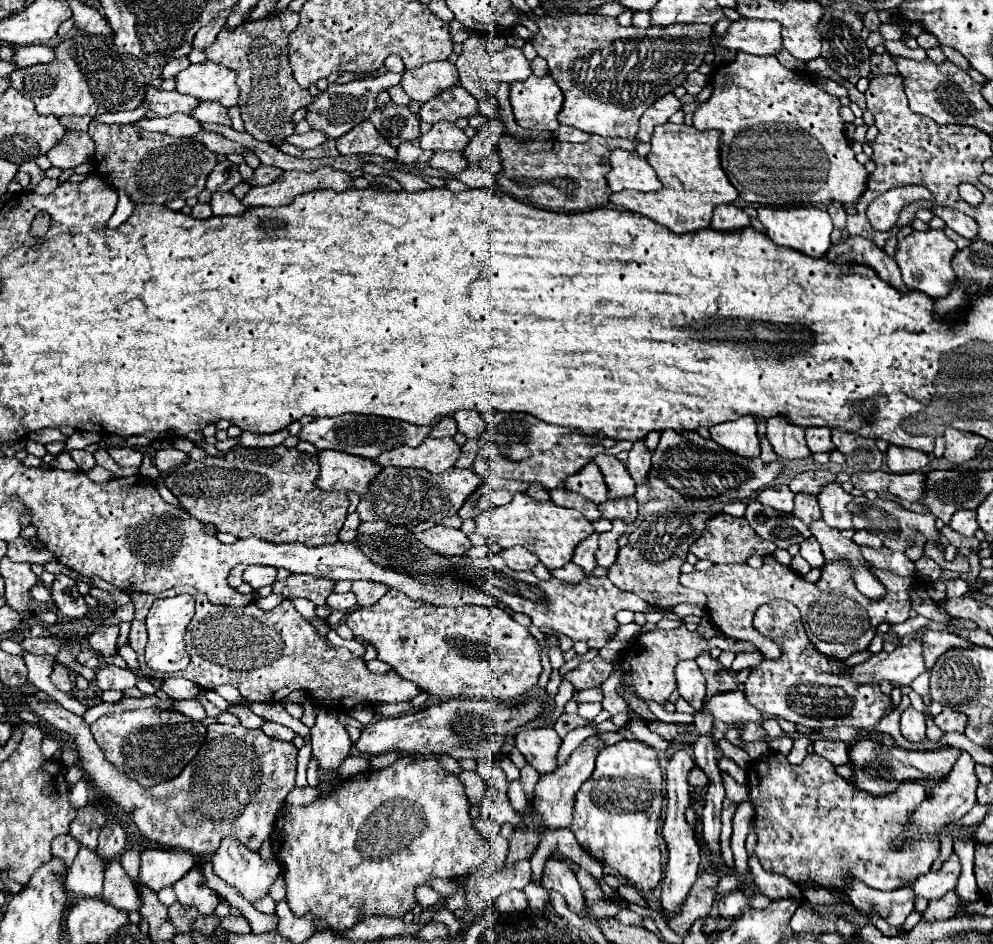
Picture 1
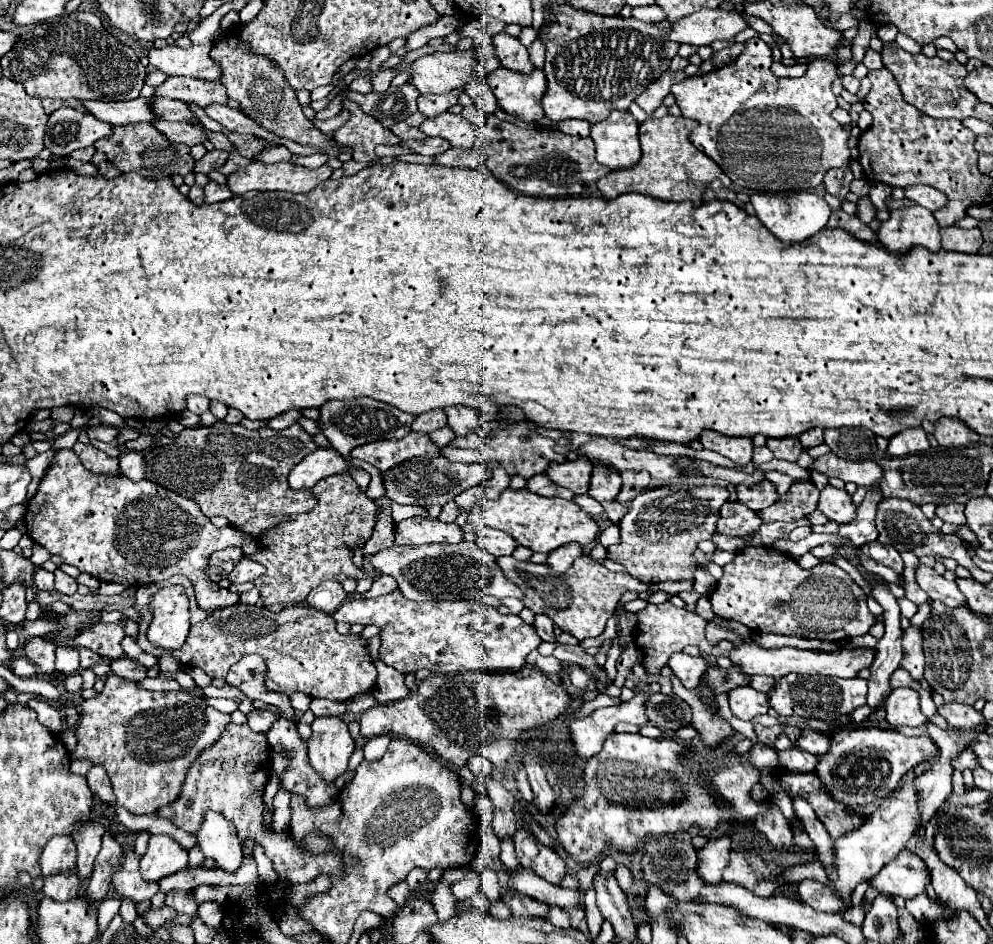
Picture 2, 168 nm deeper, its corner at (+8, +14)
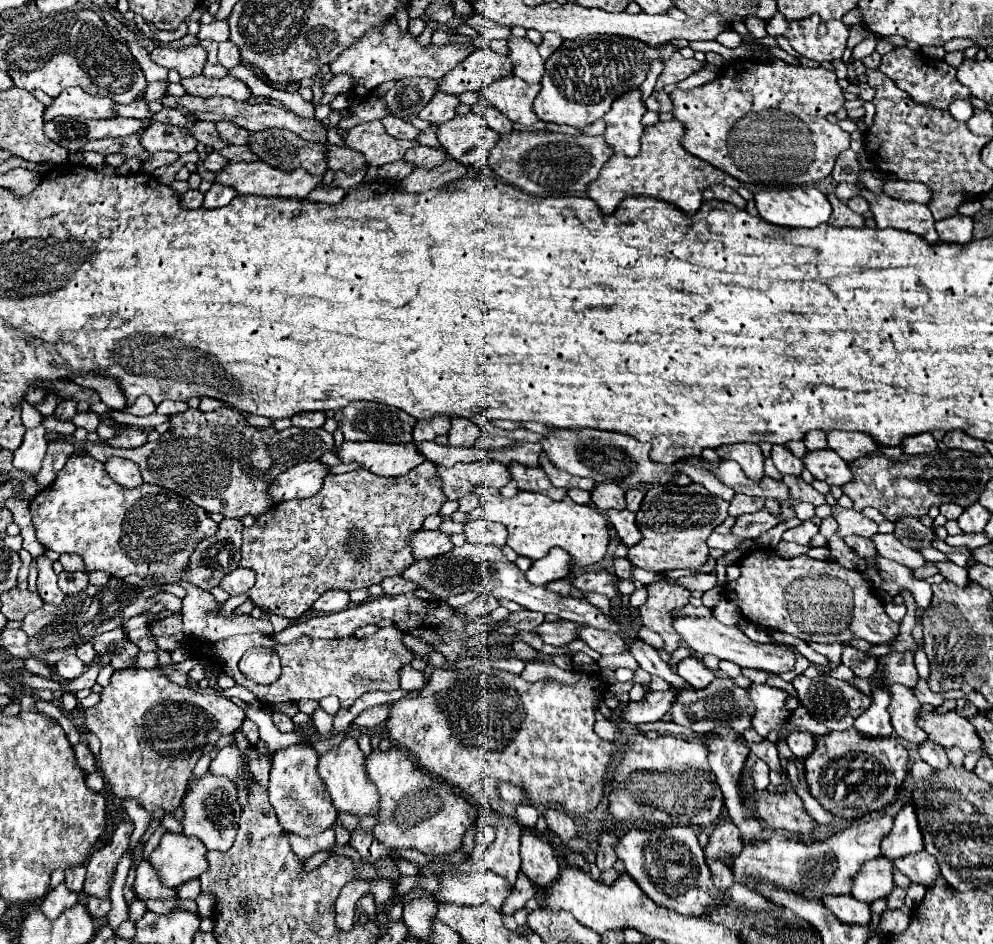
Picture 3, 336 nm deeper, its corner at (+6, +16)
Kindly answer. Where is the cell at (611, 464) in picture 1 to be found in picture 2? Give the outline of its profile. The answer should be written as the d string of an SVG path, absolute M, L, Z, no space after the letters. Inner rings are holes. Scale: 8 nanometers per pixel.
M595 466L591 474L591 488L589 496L595 500L613 500L621 490L621 476L615 474L615 470L603 470L603 466Z

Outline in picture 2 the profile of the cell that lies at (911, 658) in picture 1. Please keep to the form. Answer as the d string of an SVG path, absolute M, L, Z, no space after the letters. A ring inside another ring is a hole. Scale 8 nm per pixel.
M741 642L735 644L735 650L731 652L731 662L739 664L747 674L763 674L781 678L785 674L827 674L827 676L839 676L839 678L855 678L861 670L871 668L871 662L875 660L875 648L841 648L833 652L819 652L819 650L797 650L797 648L779 648L779 650L767 650L757 646L755 642Z

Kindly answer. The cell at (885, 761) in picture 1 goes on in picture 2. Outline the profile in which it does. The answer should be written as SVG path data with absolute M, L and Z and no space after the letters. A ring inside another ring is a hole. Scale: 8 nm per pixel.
M845 728L831 736L831 750L827 754L819 756L819 764L817 764L815 772L837 800L843 800L849 808L857 808L857 806L867 806L867 804L875 802L883 794L885 796L891 794L899 786L899 780L907 770L911 770L923 762L933 762L937 754L939 754L939 750L929 736L907 738L893 730L881 730L881 728Z

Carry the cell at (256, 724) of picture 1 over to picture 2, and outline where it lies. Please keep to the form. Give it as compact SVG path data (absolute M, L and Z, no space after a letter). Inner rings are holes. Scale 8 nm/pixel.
M253 708L253 712L247 714L247 724L255 732L267 732L275 720L277 716L273 716L267 710L259 710L259 708Z

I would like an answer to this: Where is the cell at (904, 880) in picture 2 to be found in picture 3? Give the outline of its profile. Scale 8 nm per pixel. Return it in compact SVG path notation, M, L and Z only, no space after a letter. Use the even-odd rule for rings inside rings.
M885 858L869 860L861 866L861 872L853 876L853 888L851 896L859 902L871 904L879 898L885 898L891 894L895 882L893 882L893 862Z

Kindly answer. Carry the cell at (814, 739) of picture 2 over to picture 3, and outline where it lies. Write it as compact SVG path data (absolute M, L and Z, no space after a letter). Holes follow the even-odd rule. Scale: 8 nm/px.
M791 732L785 742L795 758L807 758L815 748L815 738L809 732Z

